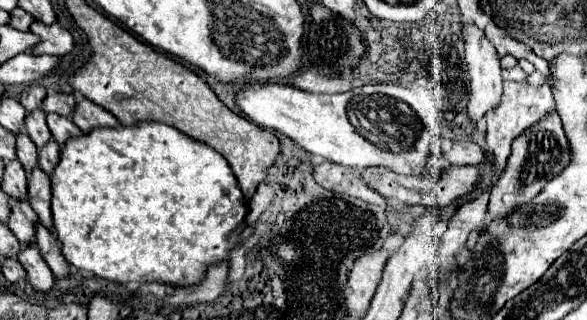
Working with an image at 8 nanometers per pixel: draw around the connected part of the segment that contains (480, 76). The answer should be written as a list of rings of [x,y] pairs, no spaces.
[[[460,21],[462,25],[462,39],[464,39],[464,49],[466,49],[466,63],[468,63],[468,73],[470,73],[470,83],[472,83],[472,95],[468,101],[468,117],[472,121],[478,121],[484,117],[484,113],[492,107],[498,105],[500,95],[502,95],[502,75],[500,75],[500,57],[494,49],[494,45],[486,39],[484,29],[480,29],[474,21]]]

